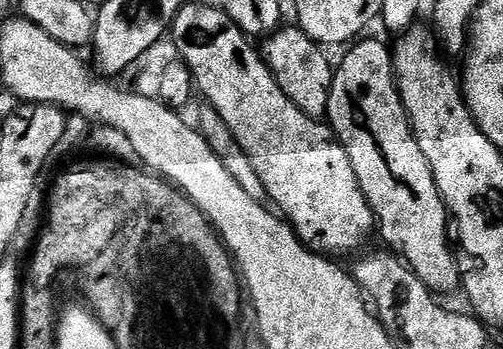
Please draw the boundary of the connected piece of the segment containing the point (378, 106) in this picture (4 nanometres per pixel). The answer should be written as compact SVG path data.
M364 37L350 47L351 50L334 67L329 92L329 108L325 118L336 139L343 145L357 172L357 184L375 213L378 237L383 237L390 249L401 256L408 270L422 280L436 295L444 296L450 290L460 289L459 268L456 255L447 243L447 224L449 213L434 182L429 161L418 147L409 116L403 107L399 90L395 86L395 69L391 63L391 46L378 42L375 38Z

